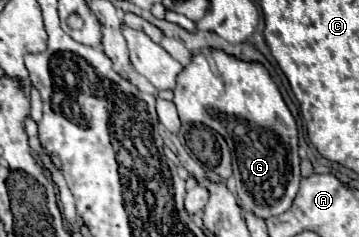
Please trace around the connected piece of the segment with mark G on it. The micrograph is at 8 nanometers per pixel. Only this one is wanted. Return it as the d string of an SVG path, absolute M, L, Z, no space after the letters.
M222 49L208 55L192 53L190 63L178 73L174 105L180 121L204 123L226 139L232 153L234 191L246 209L262 219L290 209L302 179L298 129L280 89L262 63L238 59Z

